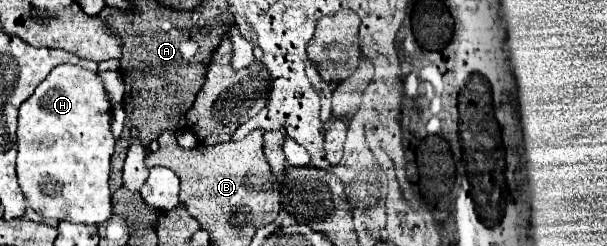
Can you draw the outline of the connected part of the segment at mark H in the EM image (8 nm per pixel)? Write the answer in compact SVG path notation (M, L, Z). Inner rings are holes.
M58 65L36 87L18 115L18 181L28 205L46 219L104 223L112 217L108 187L116 139L110 129L112 103L98 73L78 65Z

